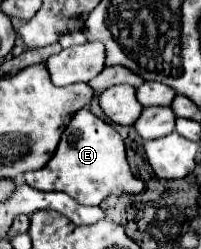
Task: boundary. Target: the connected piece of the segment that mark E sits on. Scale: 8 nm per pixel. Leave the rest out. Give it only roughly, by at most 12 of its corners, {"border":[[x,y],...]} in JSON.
{"border":[[71,118],[49,164],[25,172],[83,206],[139,194],[113,124]]}

